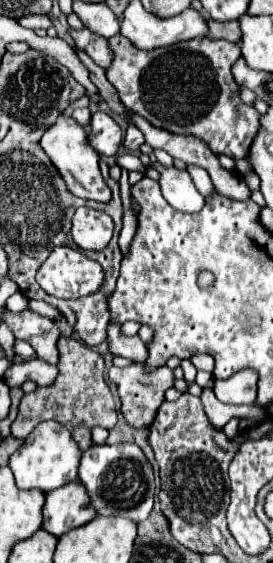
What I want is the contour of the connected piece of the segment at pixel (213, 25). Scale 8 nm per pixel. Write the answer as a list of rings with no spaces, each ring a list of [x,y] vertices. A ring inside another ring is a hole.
[[[212,18],[206,20],[208,22],[208,34],[210,38],[224,38],[228,42],[240,42],[240,26],[238,20],[232,22],[216,22]]]

